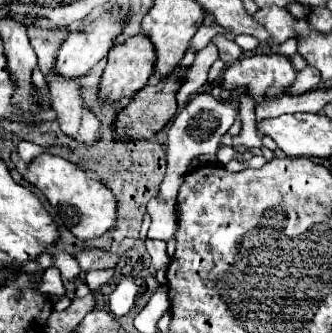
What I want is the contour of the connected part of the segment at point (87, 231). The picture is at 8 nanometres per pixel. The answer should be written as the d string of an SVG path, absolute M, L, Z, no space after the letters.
M39 154L37 158L33 158L27 164L23 178L43 192L43 196L49 200L49 204L63 218L65 226L77 238L81 238L81 240L99 238L115 226L117 200L115 200L113 192L107 186L103 186L101 182L85 178L85 172L79 166L75 166L73 162L69 162L67 158L53 156L53 154Z

